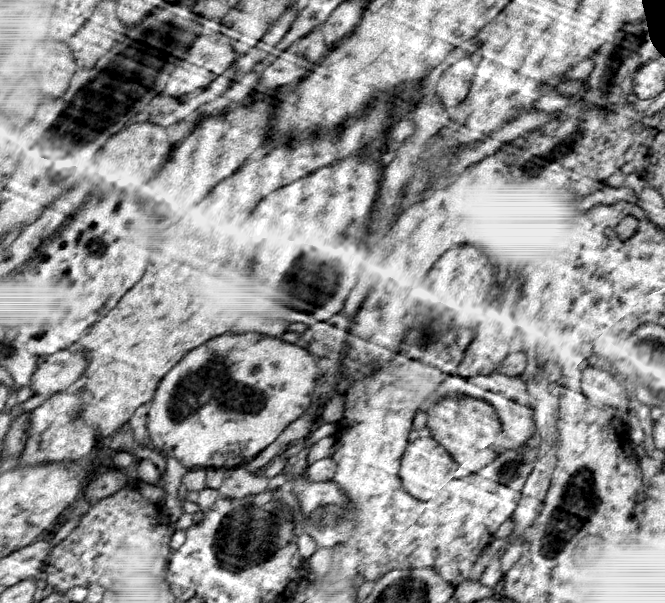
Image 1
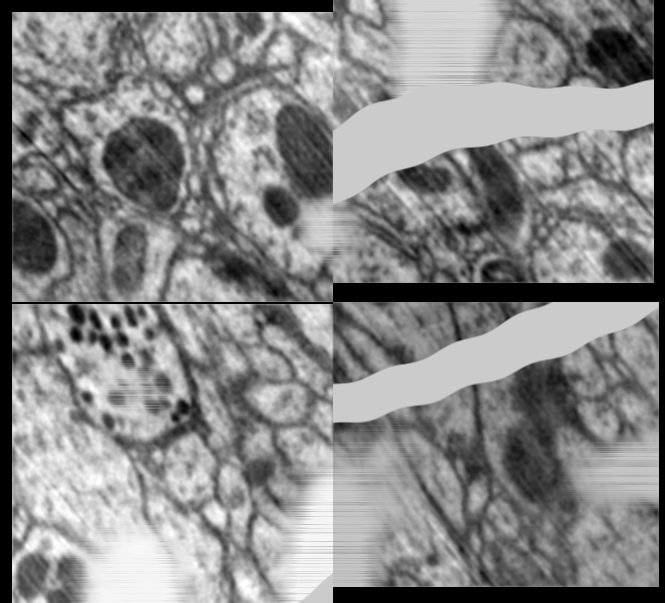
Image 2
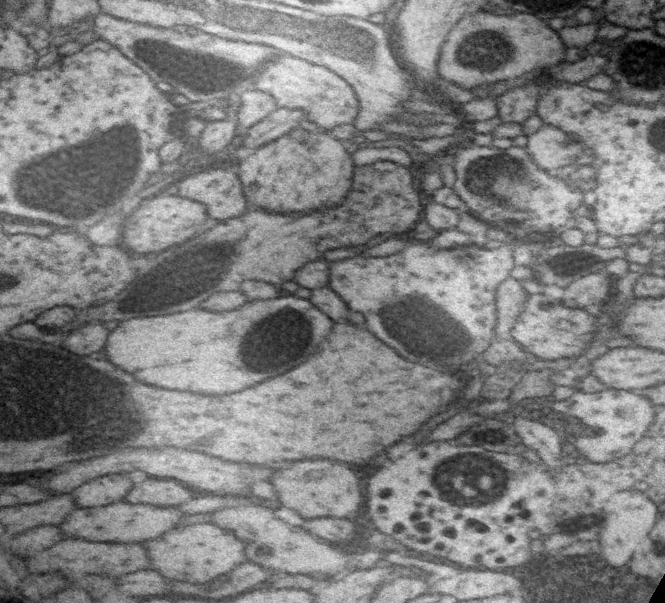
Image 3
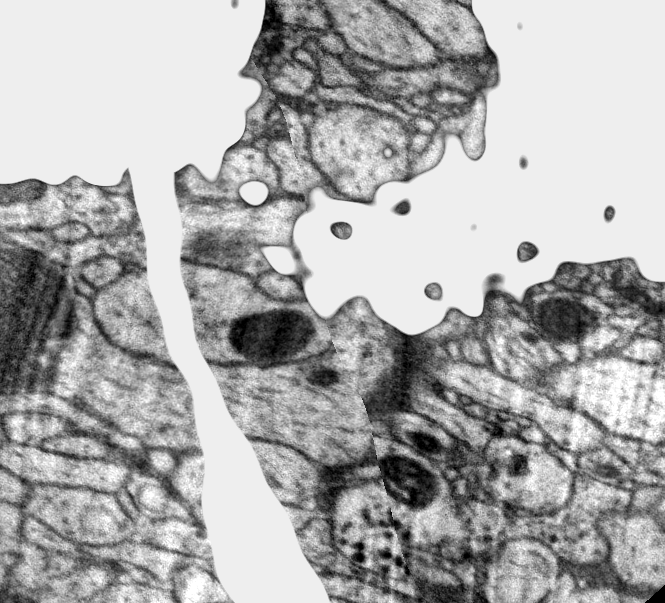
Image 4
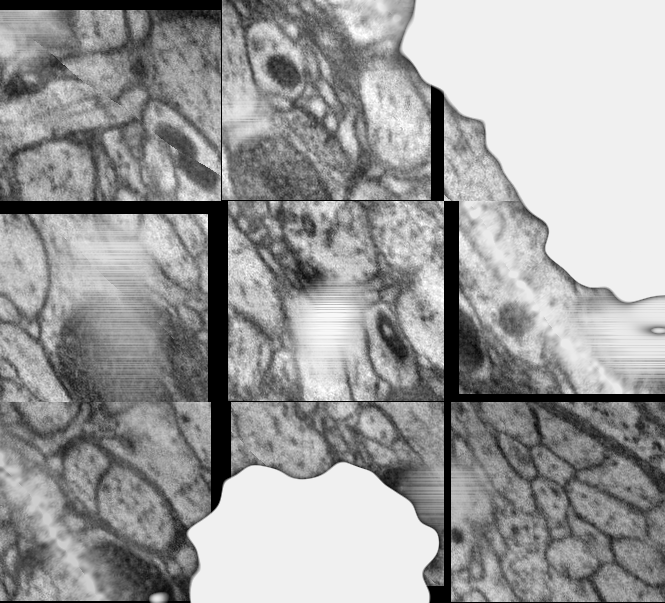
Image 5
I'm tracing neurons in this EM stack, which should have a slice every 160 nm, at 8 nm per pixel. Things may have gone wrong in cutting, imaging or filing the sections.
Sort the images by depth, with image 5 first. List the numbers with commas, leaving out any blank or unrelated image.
5, 4, 3, 2, 1

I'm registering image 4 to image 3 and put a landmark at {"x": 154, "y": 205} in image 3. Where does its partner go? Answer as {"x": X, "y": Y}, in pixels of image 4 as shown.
{"x": 241, "y": 159}

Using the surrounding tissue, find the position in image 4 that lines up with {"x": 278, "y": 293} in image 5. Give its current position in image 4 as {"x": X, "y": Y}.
{"x": 511, "y": 385}

